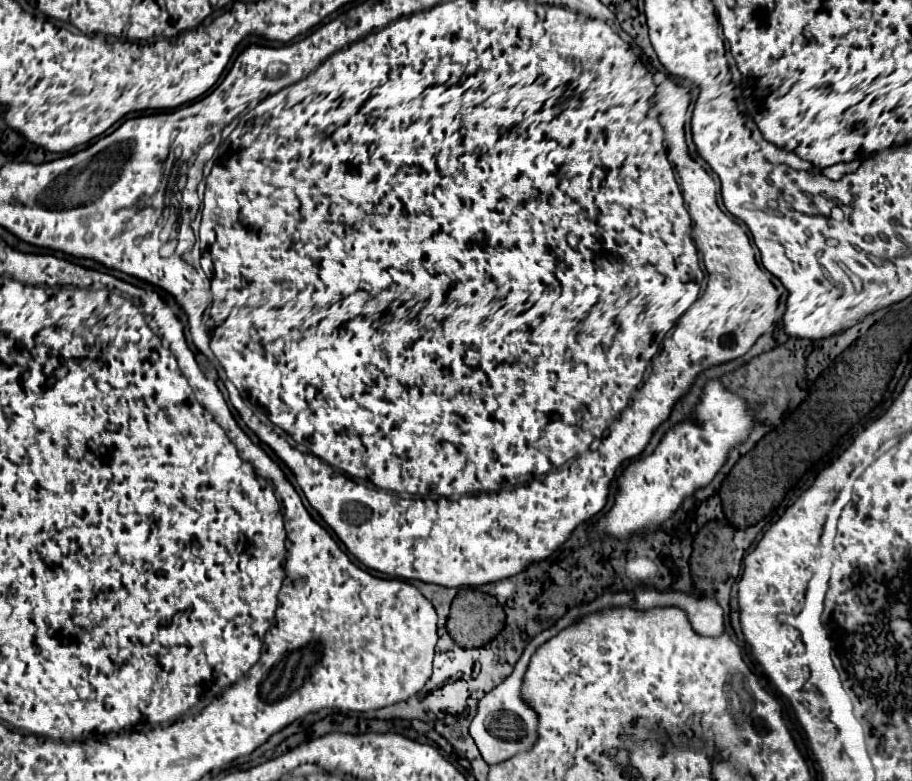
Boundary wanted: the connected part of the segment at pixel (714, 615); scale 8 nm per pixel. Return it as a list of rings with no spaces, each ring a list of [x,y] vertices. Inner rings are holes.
[[[682,593],[682,611],[684,609],[694,633],[704,637],[720,637],[724,633],[722,607],[714,599],[696,599]]]

